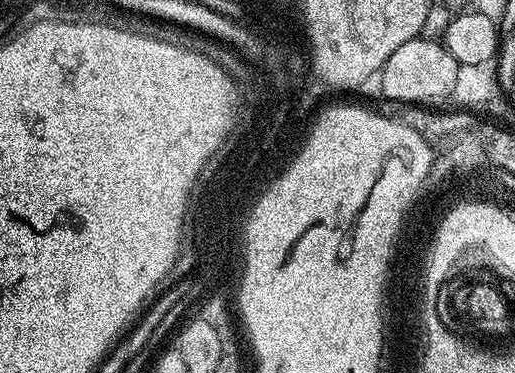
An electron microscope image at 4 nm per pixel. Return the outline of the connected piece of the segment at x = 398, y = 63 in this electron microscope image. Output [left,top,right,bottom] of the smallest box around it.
[377,36,459,102]

